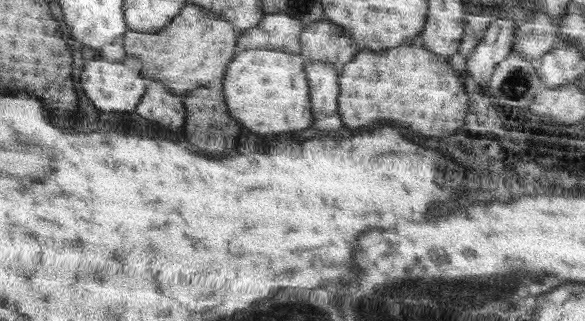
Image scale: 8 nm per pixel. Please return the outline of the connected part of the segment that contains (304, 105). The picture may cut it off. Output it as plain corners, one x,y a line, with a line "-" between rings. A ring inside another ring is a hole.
250,49
240,51
231,63
227,64
224,74
223,95
227,98
227,109
231,116
240,120
250,132
264,134
264,136
276,136
290,130
304,130
312,124
312,110
310,110
310,94
308,86
311,86
304,76
305,58
296,53
286,52
282,49

